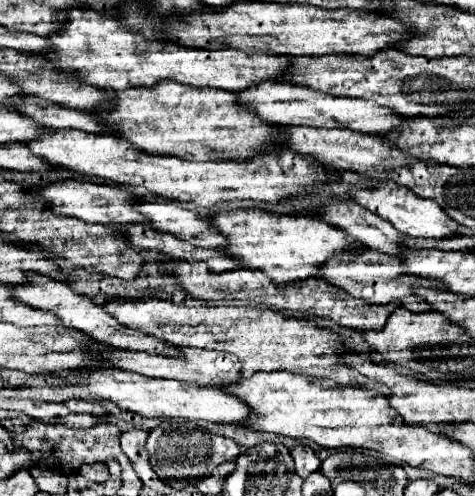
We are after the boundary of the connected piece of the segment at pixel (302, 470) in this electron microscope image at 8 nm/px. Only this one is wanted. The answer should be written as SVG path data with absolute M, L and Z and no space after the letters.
M295 446L291 450L291 456L295 460L295 472L301 478L307 478L309 474L313 474L321 468L321 460L317 458L317 454L313 452L311 446Z

